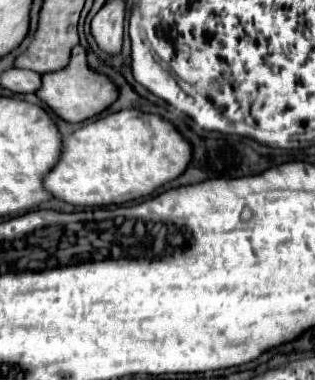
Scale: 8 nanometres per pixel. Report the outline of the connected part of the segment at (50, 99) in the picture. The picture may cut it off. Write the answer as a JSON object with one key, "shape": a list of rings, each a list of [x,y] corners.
{"shape":[[[76,45],[76,49],[72,49],[72,61],[68,63],[68,67],[42,75],[42,87],[38,89],[38,97],[46,101],[52,111],[56,111],[62,119],[70,123],[80,123],[108,109],[118,99],[118,89],[110,77],[90,69],[86,49],[82,45]]]}

